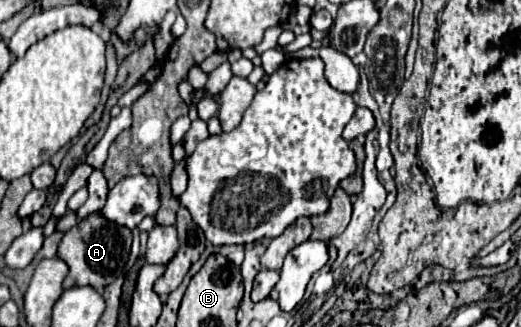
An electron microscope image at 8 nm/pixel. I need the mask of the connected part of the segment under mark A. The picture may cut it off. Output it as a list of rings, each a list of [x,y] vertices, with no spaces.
[[[92,213],[80,219],[78,225],[74,225],[70,231],[64,233],[58,247],[58,257],[66,261],[70,267],[70,273],[64,279],[64,289],[90,285],[96,291],[102,291],[124,271],[124,265],[130,255],[130,245],[132,245],[132,231],[128,227],[110,223],[108,219],[102,219],[100,213]]]

